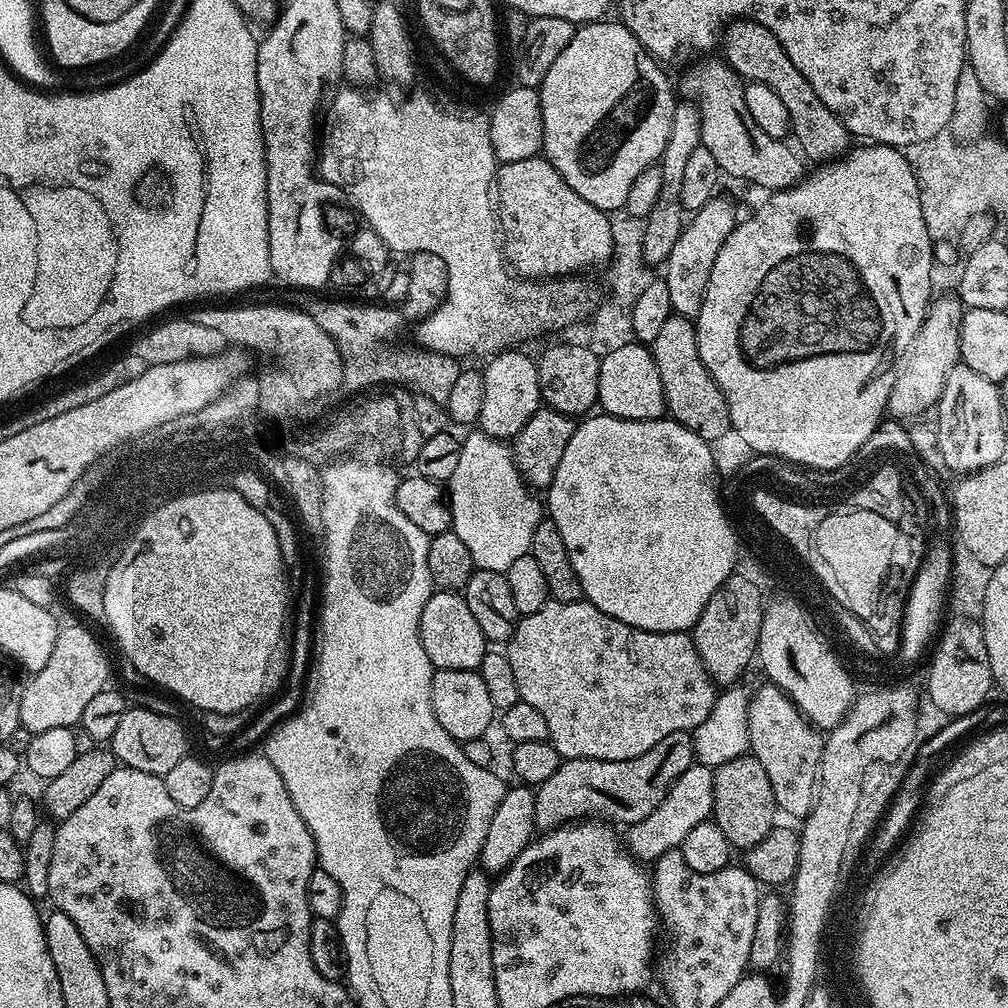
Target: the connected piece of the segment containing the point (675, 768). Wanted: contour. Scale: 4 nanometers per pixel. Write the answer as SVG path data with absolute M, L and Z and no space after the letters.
M692 732L666 734L658 746L650 746L646 754L625 760L599 760L598 758L561 759L558 770L554 770L546 782L535 785L534 818L540 830L559 828L577 818L599 818L616 826L627 826L642 822L651 814L658 802L666 798L670 786L696 758L692 745Z

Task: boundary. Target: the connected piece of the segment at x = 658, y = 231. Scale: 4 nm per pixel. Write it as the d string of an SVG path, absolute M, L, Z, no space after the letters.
M691 102L677 103L674 110L674 122L670 122L670 138L666 142L666 150L660 155L659 166L662 170L662 187L659 190L658 198L654 201L654 206L650 214L644 217L645 233L643 235L642 250L644 251L644 260L651 266L663 265L664 259L674 250L674 242L678 242L678 234L682 234L686 223L684 207L682 206L682 174L694 150L698 150L702 145L700 143L700 109Z

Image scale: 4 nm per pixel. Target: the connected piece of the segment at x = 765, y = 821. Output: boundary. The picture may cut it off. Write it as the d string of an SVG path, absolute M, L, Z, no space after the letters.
M751 754L739 756L712 773L714 778L714 806L711 819L722 829L722 834L732 843L733 849L747 850L758 846L766 834L777 827L778 809L771 789L770 780L765 770Z

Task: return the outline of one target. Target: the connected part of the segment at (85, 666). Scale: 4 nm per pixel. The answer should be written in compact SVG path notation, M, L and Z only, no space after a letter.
M72 624L56 634L54 650L42 670L31 673L23 685L20 726L33 734L51 729L72 728L81 723L83 711L94 695L107 689L108 656L92 632Z

